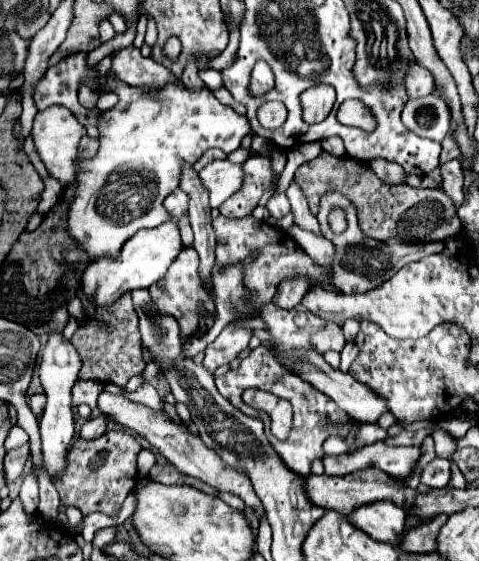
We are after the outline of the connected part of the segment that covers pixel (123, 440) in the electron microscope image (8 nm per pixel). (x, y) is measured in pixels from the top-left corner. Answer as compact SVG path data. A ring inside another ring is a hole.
M106 431L94 441L74 441L68 449L68 467L56 489L64 507L78 507L84 515L100 511L104 515L118 515L126 495L136 487L138 465L136 457L142 451L140 443L126 431Z

